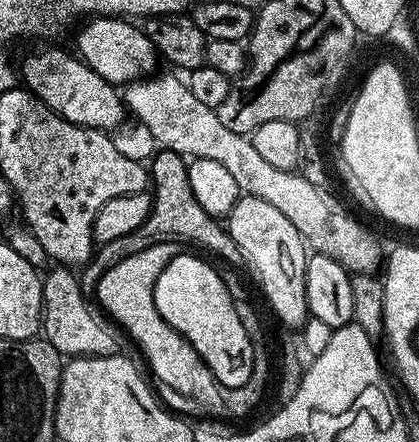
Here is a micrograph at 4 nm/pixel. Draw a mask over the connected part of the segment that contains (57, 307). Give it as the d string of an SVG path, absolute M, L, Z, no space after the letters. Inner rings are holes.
M54 267L50 274L42 277L42 323L45 340L56 347L63 358L109 357L115 352L111 326L101 321L90 310L91 302L82 294L82 282L74 277L69 268ZM110 328L110 329L109 329ZM46 329L46 333L45 333Z

